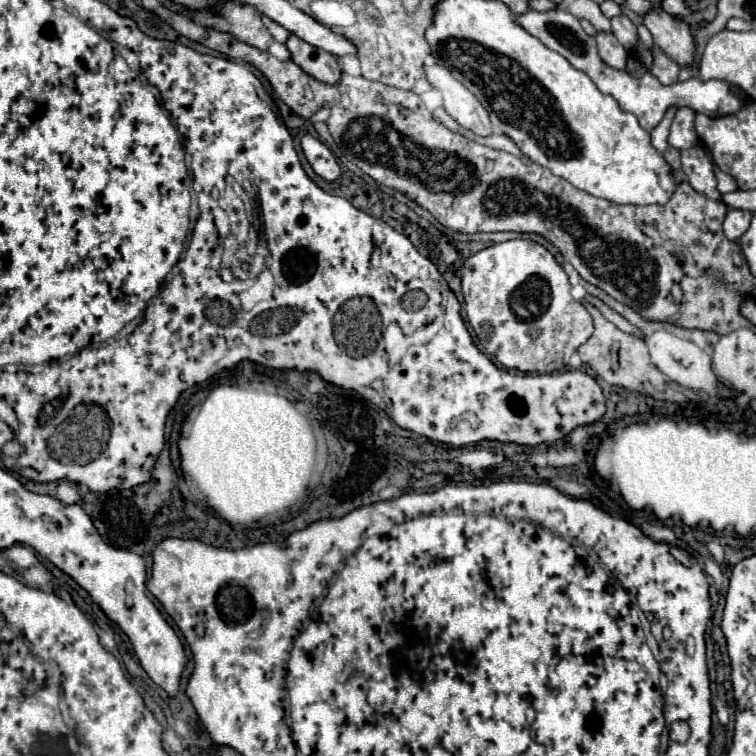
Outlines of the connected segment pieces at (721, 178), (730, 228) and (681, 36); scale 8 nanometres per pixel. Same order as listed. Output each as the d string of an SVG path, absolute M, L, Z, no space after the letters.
M713 163L713 171L715 171L715 177L717 177L717 189L719 193L729 193L729 191L735 191L737 189L737 183L731 175L723 173L721 169L717 169L717 165Z
M731 209L725 217L723 229L725 229L725 237L729 241L739 241L741 235L749 229L753 213L751 211L741 211L741 209Z
M655 7L645 15L645 27L651 31L655 45L675 63L681 67L695 63L695 39L685 21L677 21L673 15Z

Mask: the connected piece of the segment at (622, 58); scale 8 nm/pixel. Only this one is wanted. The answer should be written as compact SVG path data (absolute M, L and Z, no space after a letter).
M597 33L597 47L601 59L613 67L613 69L625 69L627 65L627 51L617 43L617 39L611 33Z

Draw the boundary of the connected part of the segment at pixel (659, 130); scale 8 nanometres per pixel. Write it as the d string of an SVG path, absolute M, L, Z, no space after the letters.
M671 107L667 113L665 113L665 117L663 117L663 121L651 131L651 143L653 143L653 147L657 149L657 151L665 151L667 149L667 137L669 137L669 125L671 125L671 121L673 121L673 115L675 115L675 111L677 111L677 107Z

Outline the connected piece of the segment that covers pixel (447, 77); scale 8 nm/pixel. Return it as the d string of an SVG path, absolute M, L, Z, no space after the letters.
M429 63L425 65L425 75L429 79L429 83L441 91L443 95L443 103L445 103L445 111L465 129L473 131L475 135L487 137L493 135L493 127L489 121L489 113L485 111L485 107L477 101L477 97L463 85L459 83L447 67Z

